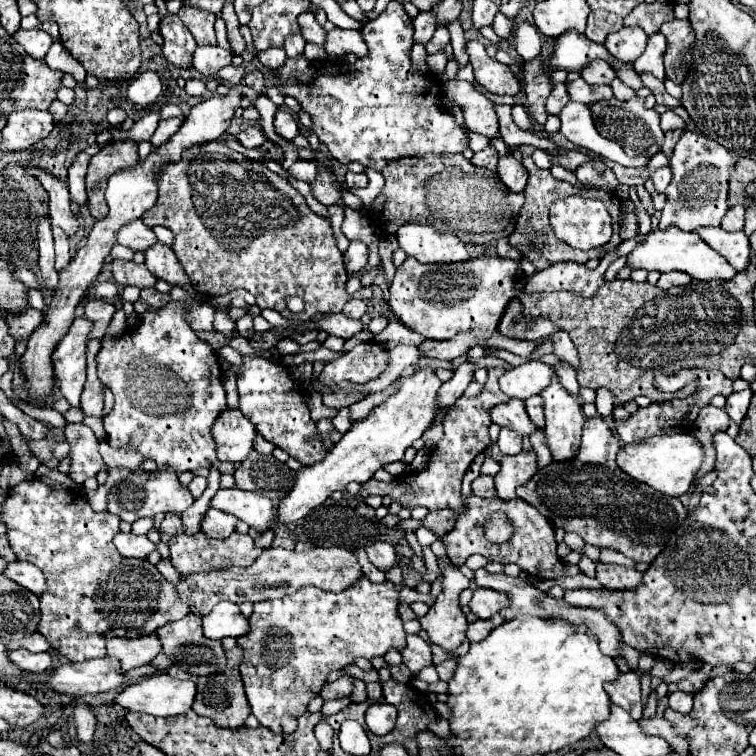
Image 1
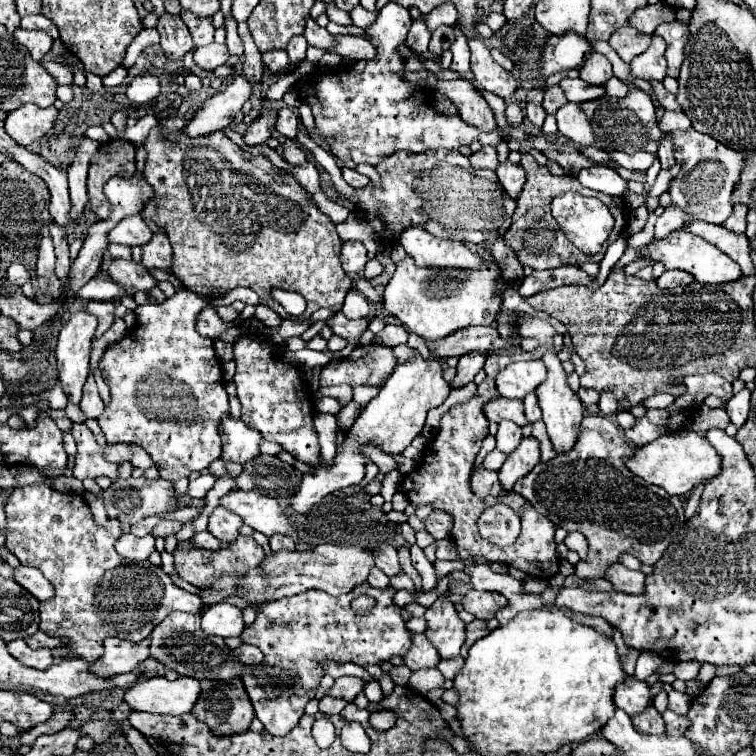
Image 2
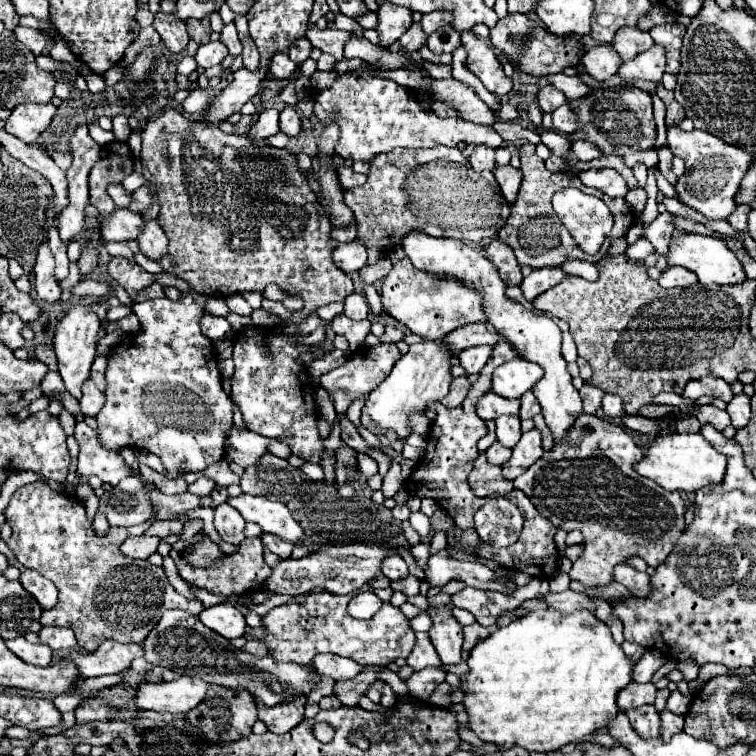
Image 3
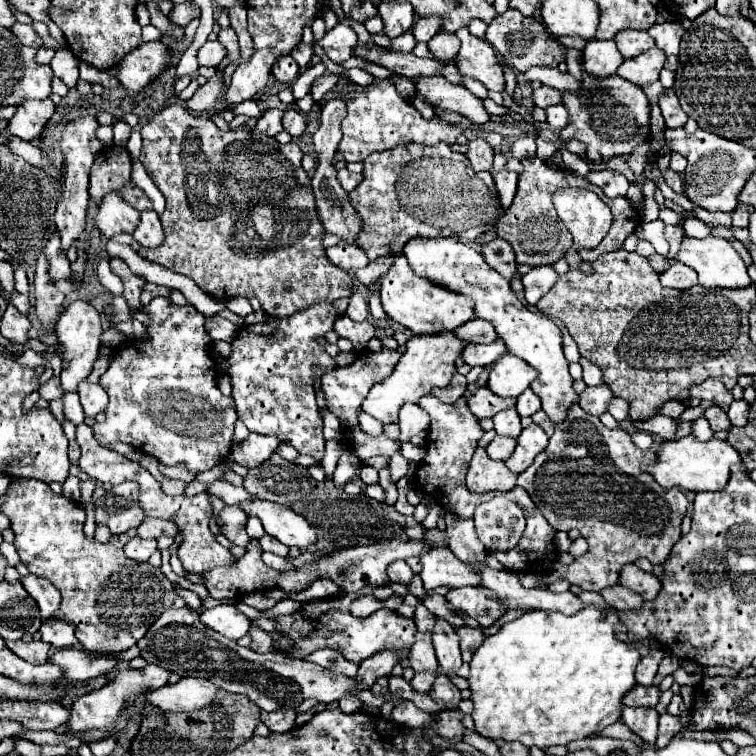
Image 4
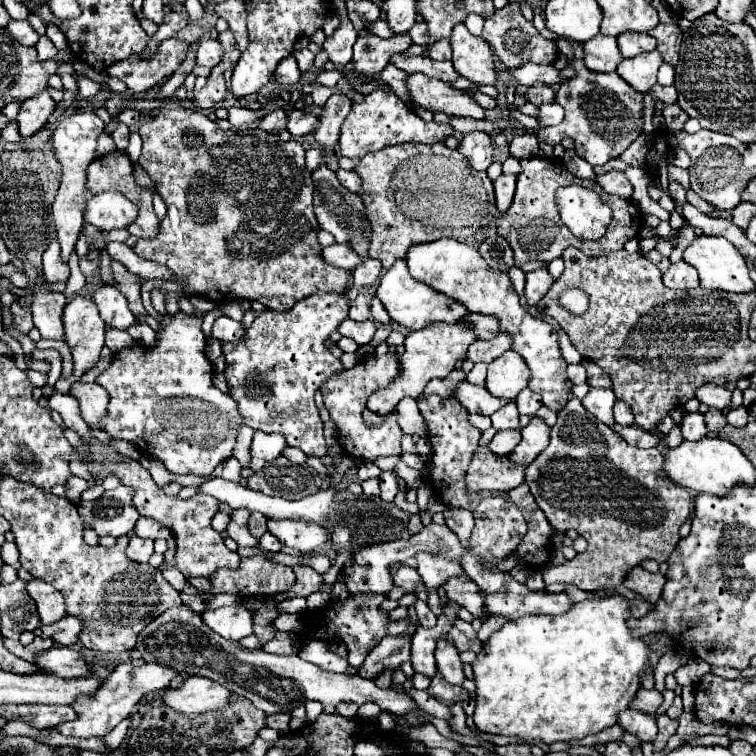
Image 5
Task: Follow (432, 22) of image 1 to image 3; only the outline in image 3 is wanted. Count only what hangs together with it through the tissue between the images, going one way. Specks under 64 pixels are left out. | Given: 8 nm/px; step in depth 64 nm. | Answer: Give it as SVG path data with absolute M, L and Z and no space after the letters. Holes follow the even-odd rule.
M414 22L414 24L404 32L404 36L400 38L400 44L402 44L402 48L404 48L406 52L414 52L414 50L418 50L420 46L424 46L424 44L426 44L426 38L424 38L424 32L422 32L420 24Z

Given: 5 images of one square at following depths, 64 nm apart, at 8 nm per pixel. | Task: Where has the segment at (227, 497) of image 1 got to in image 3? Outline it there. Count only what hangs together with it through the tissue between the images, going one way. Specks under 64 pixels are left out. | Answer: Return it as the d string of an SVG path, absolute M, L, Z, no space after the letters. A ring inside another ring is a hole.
M252 494L230 498L228 504L234 506L246 522L258 522L262 532L274 534L290 544L302 544L306 540L302 526L292 518L292 512L286 508L286 504Z

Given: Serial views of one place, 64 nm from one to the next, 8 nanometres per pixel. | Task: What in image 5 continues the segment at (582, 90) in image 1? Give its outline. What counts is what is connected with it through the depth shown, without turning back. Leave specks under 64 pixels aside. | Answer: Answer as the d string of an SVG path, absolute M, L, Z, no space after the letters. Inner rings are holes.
M522 64L520 68L508 68L510 78L516 84L522 86L532 86L536 82L546 82L546 84L554 84L554 82L562 82L560 72L550 64L550 66L536 66L536 64Z

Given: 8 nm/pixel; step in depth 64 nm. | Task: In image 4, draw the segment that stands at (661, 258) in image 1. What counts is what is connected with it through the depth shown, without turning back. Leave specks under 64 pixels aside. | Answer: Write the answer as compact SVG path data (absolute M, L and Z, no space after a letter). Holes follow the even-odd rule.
M706 236L706 238L684 238L682 246L676 254L678 262L694 268L698 272L700 278L700 286L704 288L746 288L752 284L748 272L746 272L746 264L740 258L740 254L732 248L732 244L724 238L716 238L716 236Z

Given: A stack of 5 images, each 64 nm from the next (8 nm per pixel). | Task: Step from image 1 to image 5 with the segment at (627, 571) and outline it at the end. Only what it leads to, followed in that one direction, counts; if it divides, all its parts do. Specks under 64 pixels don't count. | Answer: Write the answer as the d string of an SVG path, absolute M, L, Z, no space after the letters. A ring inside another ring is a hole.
M642 566L634 568L632 572L628 572L626 580L624 580L624 586L638 592L644 600L656 604L660 594L662 594L662 586L666 584L666 576L664 574L652 574L648 570L644 570Z

